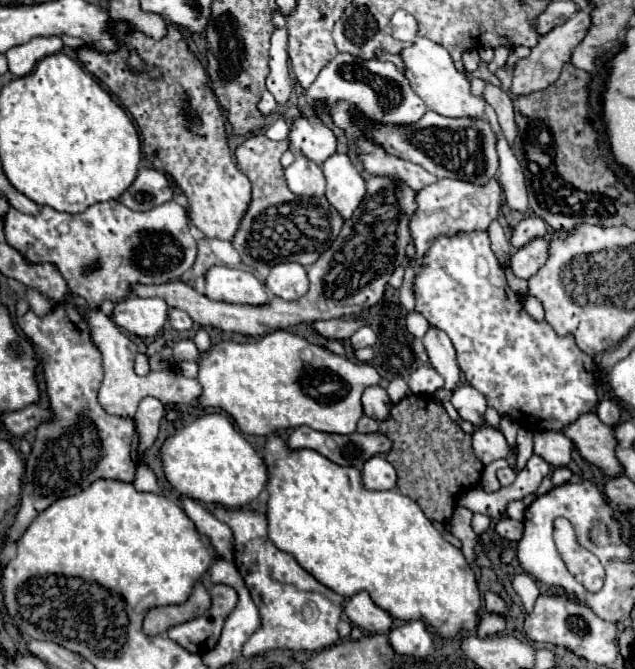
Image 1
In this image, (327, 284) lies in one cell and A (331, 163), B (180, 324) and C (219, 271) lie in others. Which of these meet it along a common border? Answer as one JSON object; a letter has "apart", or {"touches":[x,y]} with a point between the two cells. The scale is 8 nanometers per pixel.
{"A":{"touches":[360,202]},"B":{"touches":[185,312]},"C":{"touches":[234,303]}}

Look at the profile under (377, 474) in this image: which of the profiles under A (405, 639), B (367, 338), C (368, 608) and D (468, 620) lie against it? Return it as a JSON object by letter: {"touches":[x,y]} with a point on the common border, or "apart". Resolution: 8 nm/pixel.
{"A":"apart","B":"apart","C":"apart","D":{"touches":[372,489]}}

